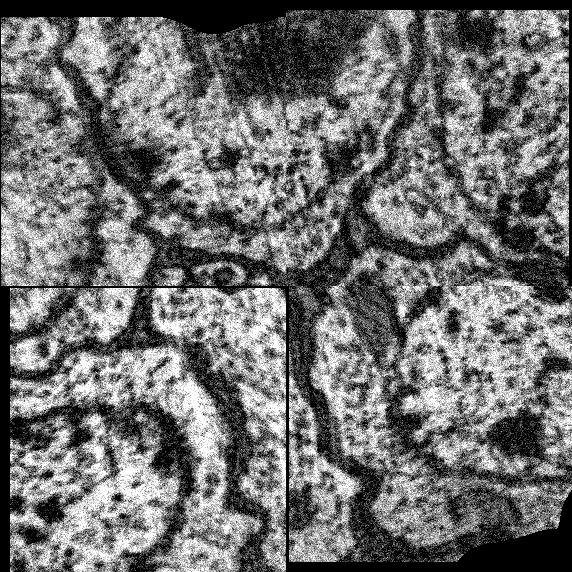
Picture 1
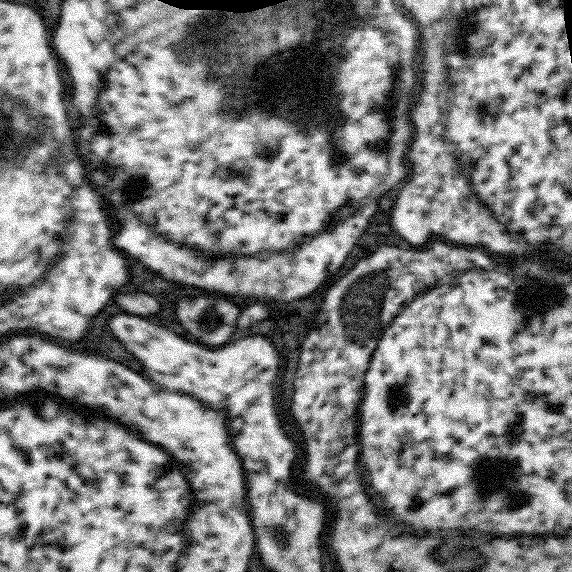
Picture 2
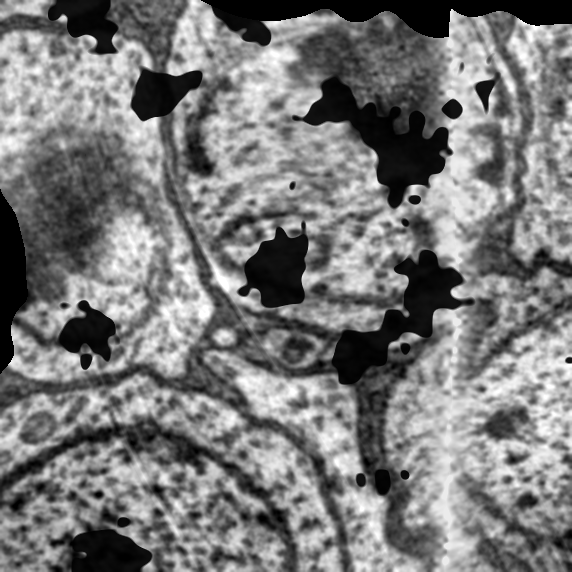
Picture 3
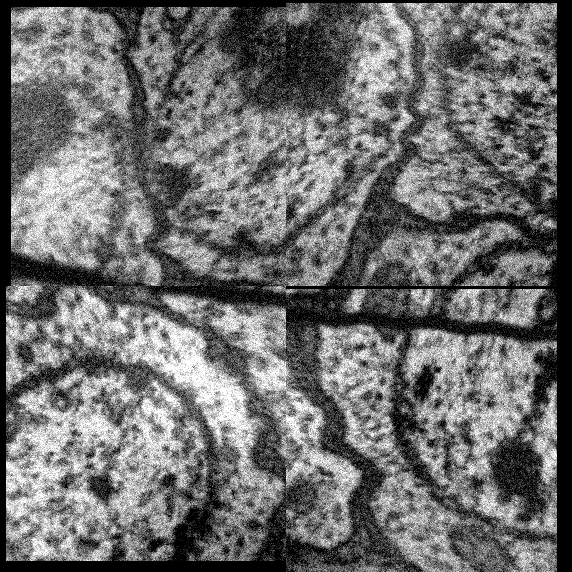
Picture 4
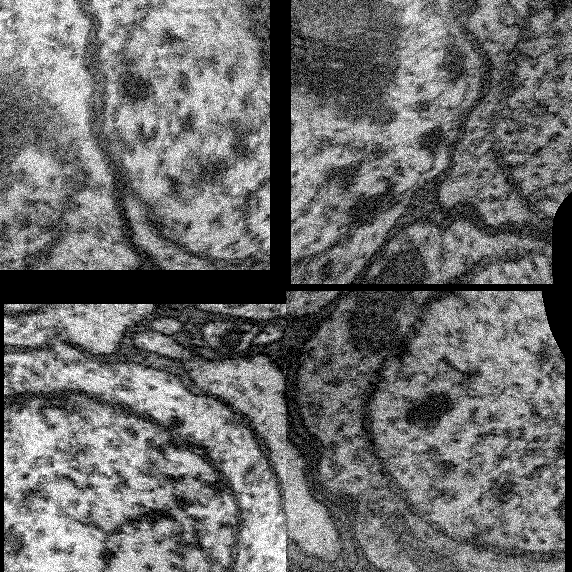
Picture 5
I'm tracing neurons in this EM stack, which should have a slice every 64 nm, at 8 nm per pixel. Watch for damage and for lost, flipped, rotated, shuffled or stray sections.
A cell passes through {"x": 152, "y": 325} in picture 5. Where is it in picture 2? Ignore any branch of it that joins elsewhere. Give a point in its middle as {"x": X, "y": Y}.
{"x": 137, "y": 304}

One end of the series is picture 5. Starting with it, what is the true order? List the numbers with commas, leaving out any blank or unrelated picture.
5, 3, 2, 4, 1

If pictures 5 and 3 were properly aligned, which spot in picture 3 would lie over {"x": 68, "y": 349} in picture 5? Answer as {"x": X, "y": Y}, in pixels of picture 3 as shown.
{"x": 141, "y": 375}

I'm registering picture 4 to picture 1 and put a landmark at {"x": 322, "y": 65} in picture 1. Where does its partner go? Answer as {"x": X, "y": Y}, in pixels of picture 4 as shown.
{"x": 330, "y": 77}

